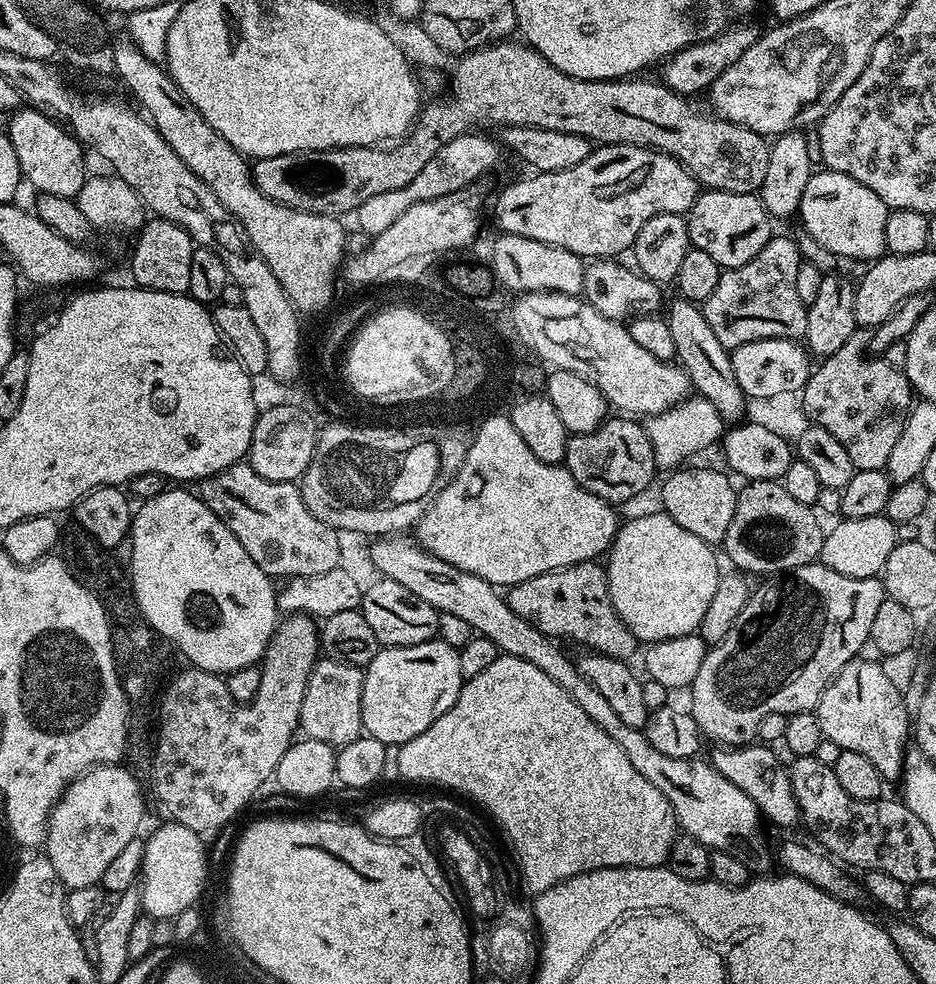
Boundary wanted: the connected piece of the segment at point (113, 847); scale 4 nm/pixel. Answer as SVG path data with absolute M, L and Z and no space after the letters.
M102 764L73 780L48 816L46 859L58 870L65 889L100 884L106 866L122 854L126 842L137 839L144 820L140 784L120 764Z

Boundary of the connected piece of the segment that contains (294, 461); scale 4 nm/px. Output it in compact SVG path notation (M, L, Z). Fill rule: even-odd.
M276 404L265 412L263 409L254 422L246 463L270 482L299 481L312 461L317 431L318 424L312 421L311 414L296 404Z

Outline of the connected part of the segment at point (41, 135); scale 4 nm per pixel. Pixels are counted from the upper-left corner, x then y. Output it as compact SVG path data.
M32 106L17 108L7 120L6 131L14 146L14 154L18 154L21 177L27 183L29 180L36 187L37 193L76 197L86 179L86 171L84 172L86 152L80 141L51 115Z

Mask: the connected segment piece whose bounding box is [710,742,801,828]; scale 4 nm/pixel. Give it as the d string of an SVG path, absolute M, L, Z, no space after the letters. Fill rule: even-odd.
M753 742L747 746L716 746L713 749L712 756L710 755L712 767L718 770L718 774L722 774L722 778L734 782L738 790L754 798L765 821L773 820L780 828L792 828L801 823L800 807L794 798L789 769L780 765L780 760L772 753L771 747Z

